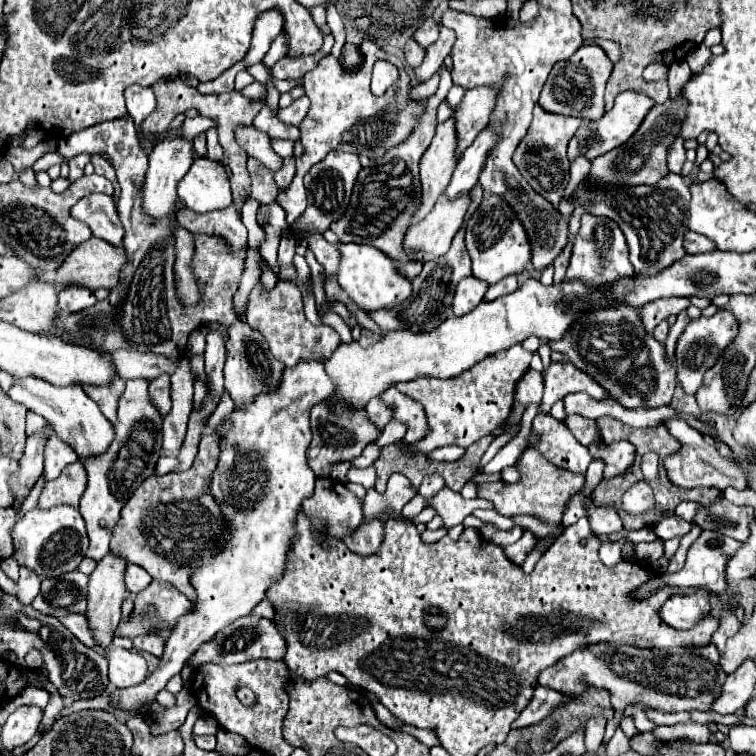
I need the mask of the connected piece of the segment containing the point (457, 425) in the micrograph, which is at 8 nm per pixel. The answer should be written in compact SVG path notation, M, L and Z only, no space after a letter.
M516 344L483 359L467 373L461 373L453 379L421 377L407 383L397 383L395 387L401 393L413 397L425 407L429 419L429 435L415 443L415 447L423 453L431 453L433 449L445 445L459 445L467 449L481 439L481 433L491 433L495 427L505 425L513 405L517 379L521 379L521 375L529 369L529 363L531 353L525 351L521 344Z

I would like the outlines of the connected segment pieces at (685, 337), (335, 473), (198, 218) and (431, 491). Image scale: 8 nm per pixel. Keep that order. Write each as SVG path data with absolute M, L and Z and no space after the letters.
M717 311L713 317L697 317L691 319L677 339L675 347L675 367L677 367L677 379L685 393L693 395L703 381L703 373L719 359L719 355L733 343L737 335L737 319L729 311Z
M349 462L335 463L332 465L330 478L339 483L345 483L348 480L346 475L351 466L352 463Z
M231 205L223 211L213 213L193 213L191 209L181 209L177 213L177 221L191 233L205 233L205 235L221 235L227 239L233 251L247 245L247 231L241 223L239 211Z
M431 473L431 475L427 475L425 479L423 479L423 483L421 483L421 487L419 487L419 493L423 495L423 497L433 497L437 491L441 491L445 487L445 483L443 483L443 479L439 477L439 475L435 475L435 473Z

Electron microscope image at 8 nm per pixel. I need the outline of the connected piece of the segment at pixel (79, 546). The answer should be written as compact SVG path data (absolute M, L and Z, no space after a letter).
M59 505L53 509L33 509L17 519L11 529L13 547L17 553L17 565L35 571L41 579L55 579L57 575L75 571L87 553L89 537L85 531L85 521L79 511L69 505Z

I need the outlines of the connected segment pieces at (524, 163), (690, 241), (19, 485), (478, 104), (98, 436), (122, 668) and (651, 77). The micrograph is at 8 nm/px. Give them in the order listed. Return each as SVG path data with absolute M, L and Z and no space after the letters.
M539 105L533 109L533 121L525 135L525 139L519 143L515 151L515 165L521 171L521 175L527 179L527 183L543 195L547 201L551 201L555 207L559 205L563 191L569 183L569 159L567 159L567 145L575 131L579 129L579 119L575 117L563 117L543 111Z
M687 231L685 233L685 251L687 251L687 255L697 255L697 253L713 251L713 249L715 249L715 245L707 237L697 235L693 231Z
M33 435L27 439L25 453L19 459L19 469L9 477L9 487L13 487L13 505L23 505L25 497L41 477L45 441L47 439L39 435Z
M475 87L465 91L463 99L453 111L457 121L457 157L473 143L473 139L487 127L495 105L495 91L489 87Z
M29 377L29 379L15 379L15 383L7 395L15 403L21 403L29 411L41 415L53 427L57 437L61 441L69 443L79 457L105 453L109 443L113 441L113 425L101 415L97 403L87 397L87 393L81 389L81 385L57 387L57 385L45 383L43 379Z
M113 649L109 653L109 681L117 689L139 685L147 677L147 663L141 653L127 649Z
M655 63L655 67L647 67L643 77L647 81L657 81L657 79L665 79L667 77L667 67L661 65L661 63Z

